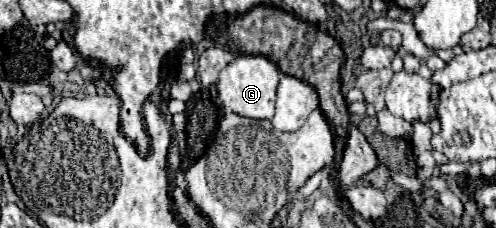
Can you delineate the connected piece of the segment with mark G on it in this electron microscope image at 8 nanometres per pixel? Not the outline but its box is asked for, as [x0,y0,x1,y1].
[218,54,280,120]

